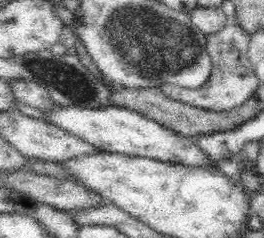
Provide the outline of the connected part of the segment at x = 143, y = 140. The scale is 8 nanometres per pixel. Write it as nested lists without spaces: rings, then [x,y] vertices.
[[[56,104],[52,111],[44,113],[49,118],[48,124],[60,127],[65,132],[76,136],[77,139],[92,144],[98,151],[118,153],[125,156],[142,156],[162,162],[183,164],[184,166],[214,166],[216,164],[216,161],[212,161],[200,148],[195,146],[193,138],[179,134],[171,130],[170,127],[163,126],[156,122],[156,120],[149,120],[128,108],[116,107],[115,105],[111,105],[109,108],[62,107]]]

